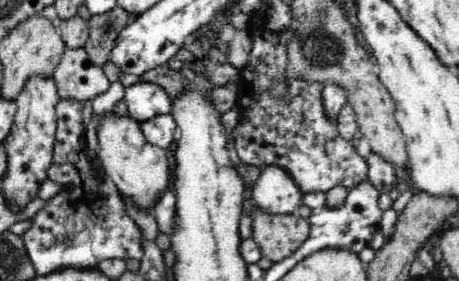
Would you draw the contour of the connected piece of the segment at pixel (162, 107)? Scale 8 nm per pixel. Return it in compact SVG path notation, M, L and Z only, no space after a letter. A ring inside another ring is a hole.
M148 81L127 86L123 99L131 117L141 122L172 110L173 100L166 89Z

